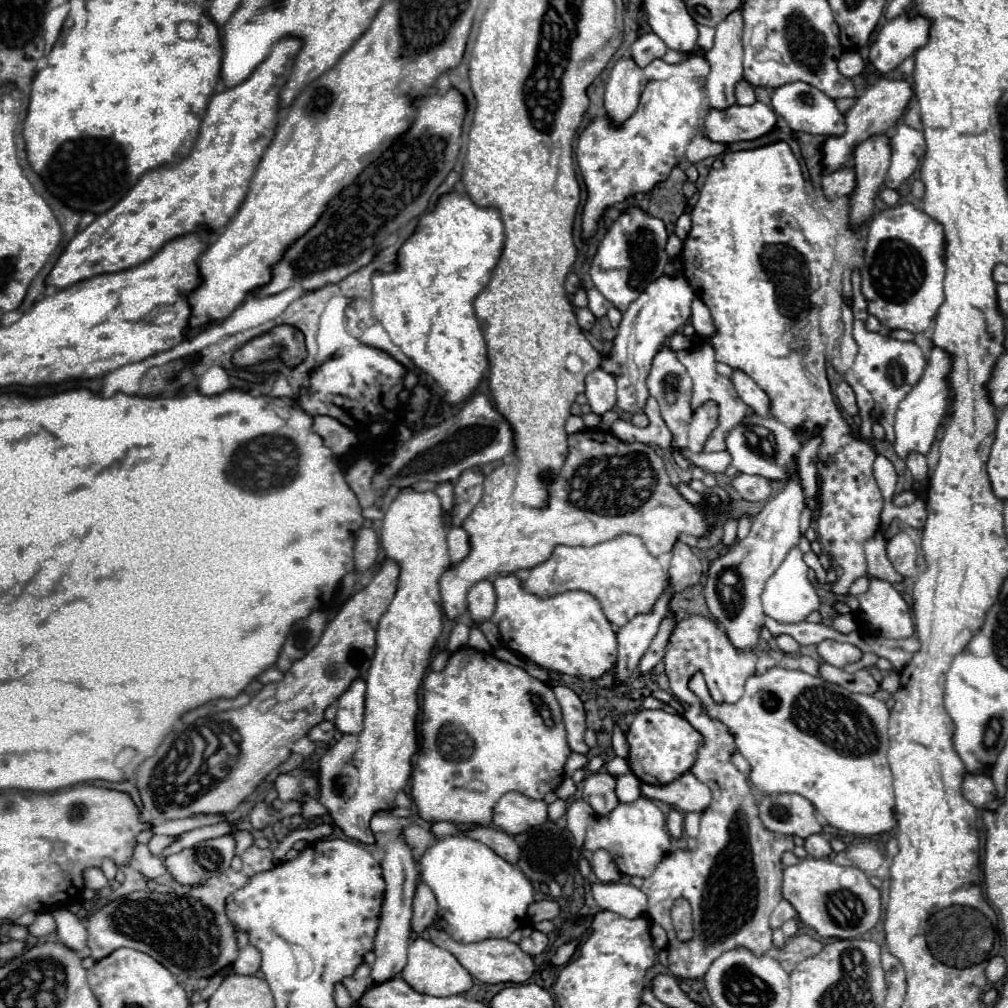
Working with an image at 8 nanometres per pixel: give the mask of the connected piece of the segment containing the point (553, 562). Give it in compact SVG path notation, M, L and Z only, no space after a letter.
M621 535L593 547L555 547L549 561L529 569L529 577L523 581L523 589L541 599L565 593L565 591L587 591L591 593L605 613L605 617L623 627L637 613L651 611L655 599L667 585L667 573L659 561L647 551L643 541L635 535Z

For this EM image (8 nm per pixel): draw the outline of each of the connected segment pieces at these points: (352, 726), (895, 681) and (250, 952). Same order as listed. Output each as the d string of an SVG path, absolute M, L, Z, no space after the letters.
M359 677L336 701L335 725L341 733L357 735L363 729L363 695L365 681Z
M897 671L887 673L879 685L881 685L881 689L885 689L889 693L895 693L899 689L899 675L897 675Z
M247 945L245 949L241 949L239 959L233 963L235 973L239 975L255 975L259 971L259 965L261 965L261 953L253 945Z

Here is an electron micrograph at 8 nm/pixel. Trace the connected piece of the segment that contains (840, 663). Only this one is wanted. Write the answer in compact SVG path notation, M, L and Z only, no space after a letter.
M823 641L817 645L817 653L821 659L833 667L845 667L861 657L861 651L857 647L851 647L849 643L839 641Z

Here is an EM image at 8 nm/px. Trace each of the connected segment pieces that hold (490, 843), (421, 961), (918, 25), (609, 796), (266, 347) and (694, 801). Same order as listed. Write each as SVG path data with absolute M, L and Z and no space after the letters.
M473 827L471 831L463 833L471 839L477 839L481 843L485 843L487 847L491 847L499 857L507 859L509 863L515 863L519 859L519 845L515 843L515 839L511 835L507 835L505 831L493 829L493 827Z
M417 937L411 945L409 945L409 957L407 957L407 965L401 971L401 977L419 993L425 995L435 995L435 997L447 997L447 995L459 995L471 989L473 979L469 975L469 971L445 949L437 947L435 943Z
M905 13L881 27L869 47L869 61L879 75L887 75L923 43L927 43L927 19L907 19Z
M597 771L583 781L583 799L595 809L597 815L609 815L617 807L615 795L615 777Z
M277 325L237 349L233 353L233 365L251 367L261 361L281 359L287 367L297 367L305 357L307 349L303 333L293 325Z
M689 771L669 785L647 785L645 783L641 787L641 791L645 797L669 803L683 813L703 811L703 809L707 809L707 803L711 803L709 787L699 783Z

